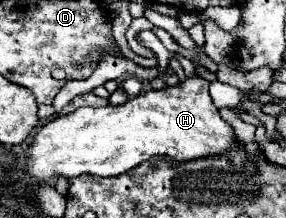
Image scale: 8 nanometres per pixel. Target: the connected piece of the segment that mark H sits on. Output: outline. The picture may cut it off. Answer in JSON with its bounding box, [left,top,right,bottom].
[26,74,236,182]

